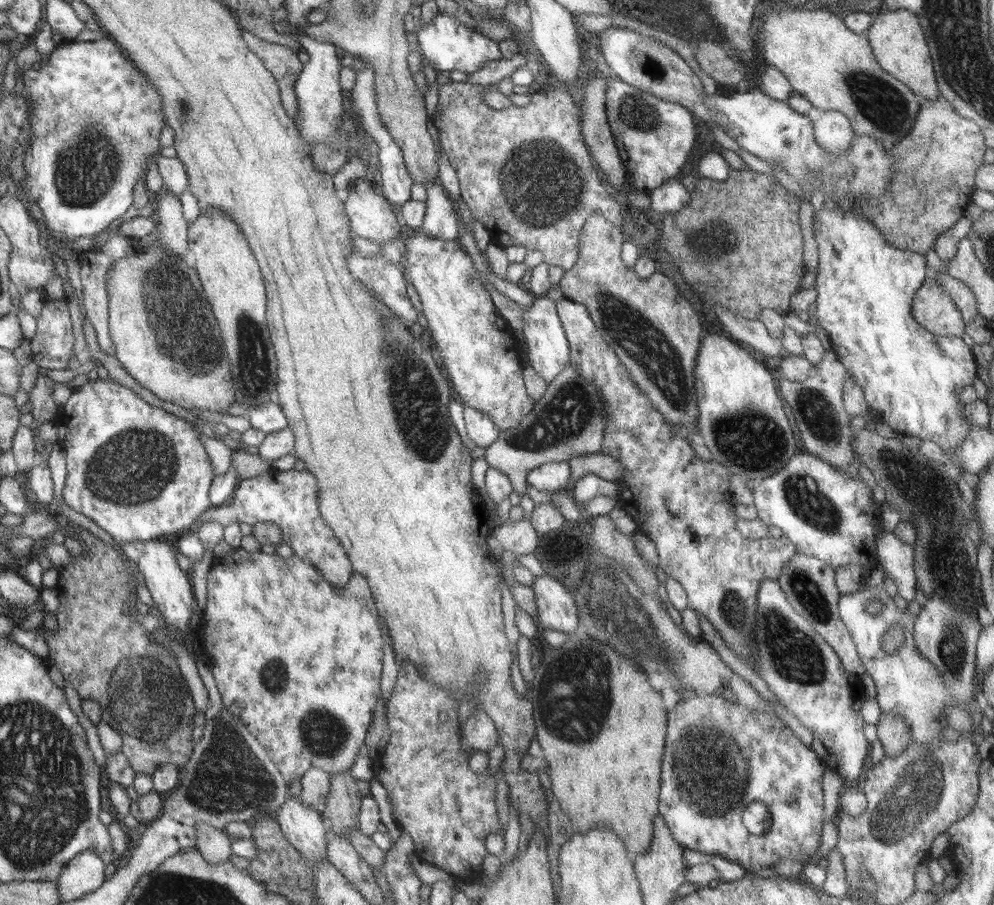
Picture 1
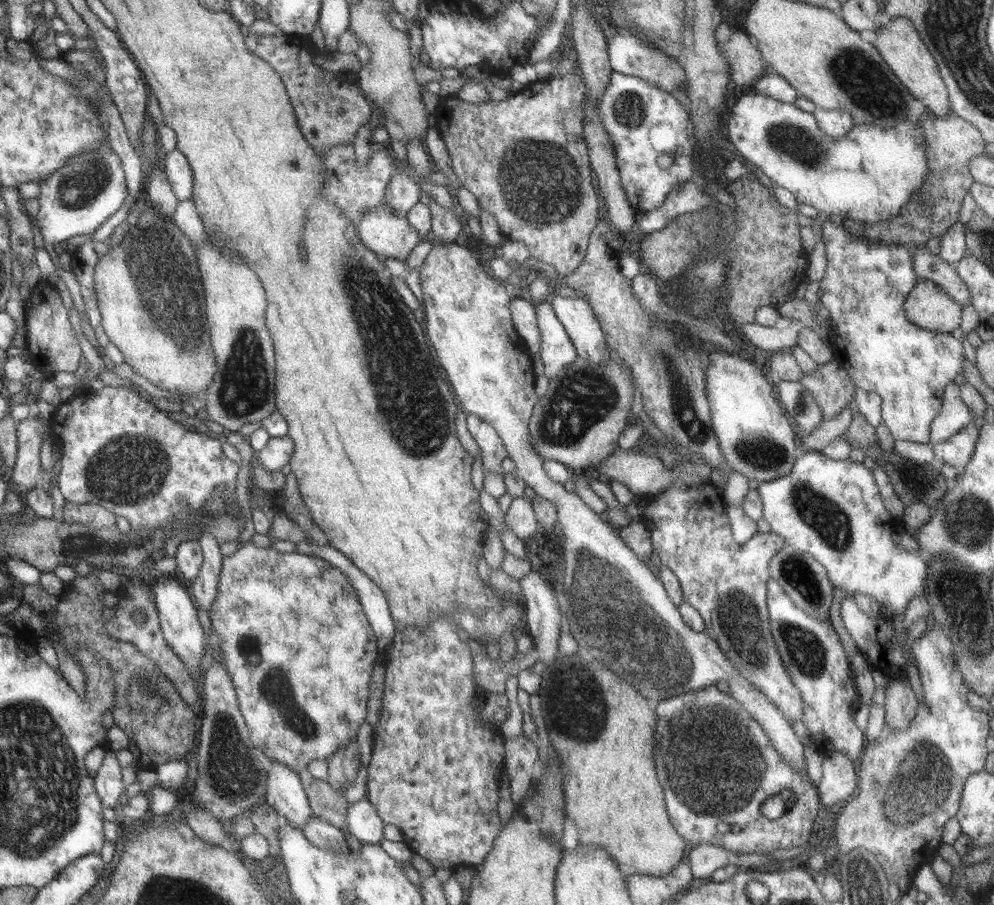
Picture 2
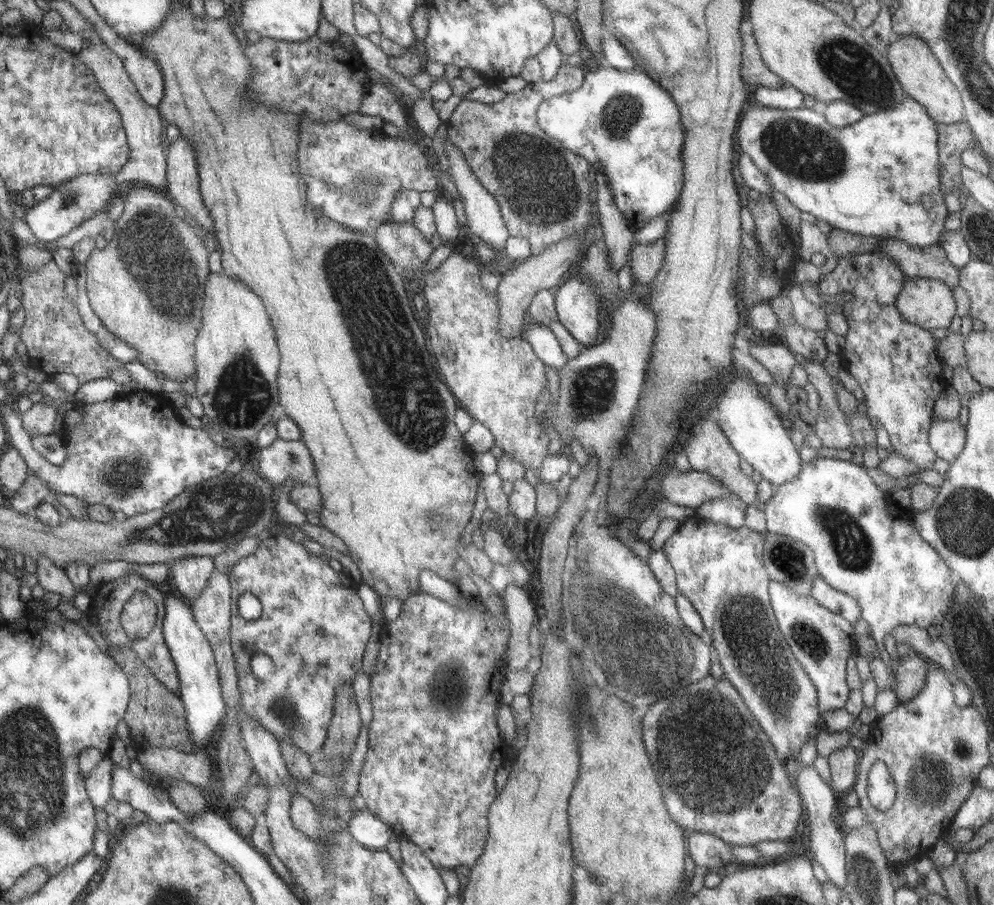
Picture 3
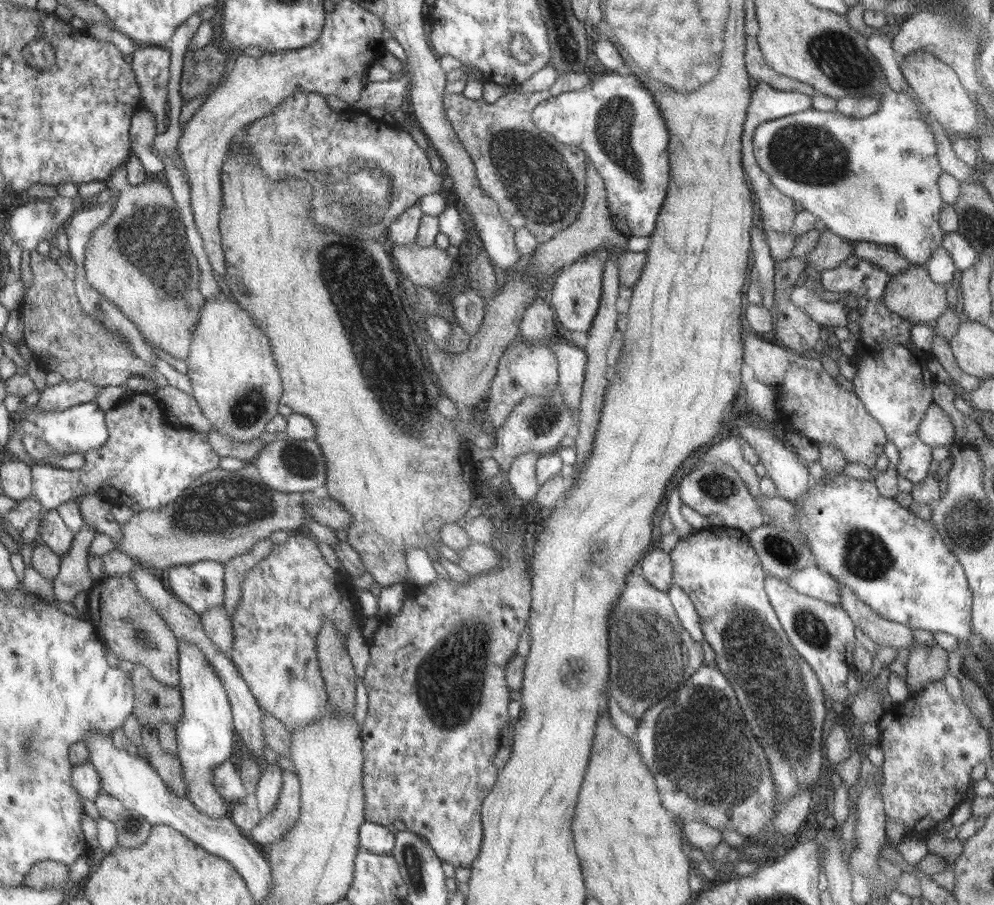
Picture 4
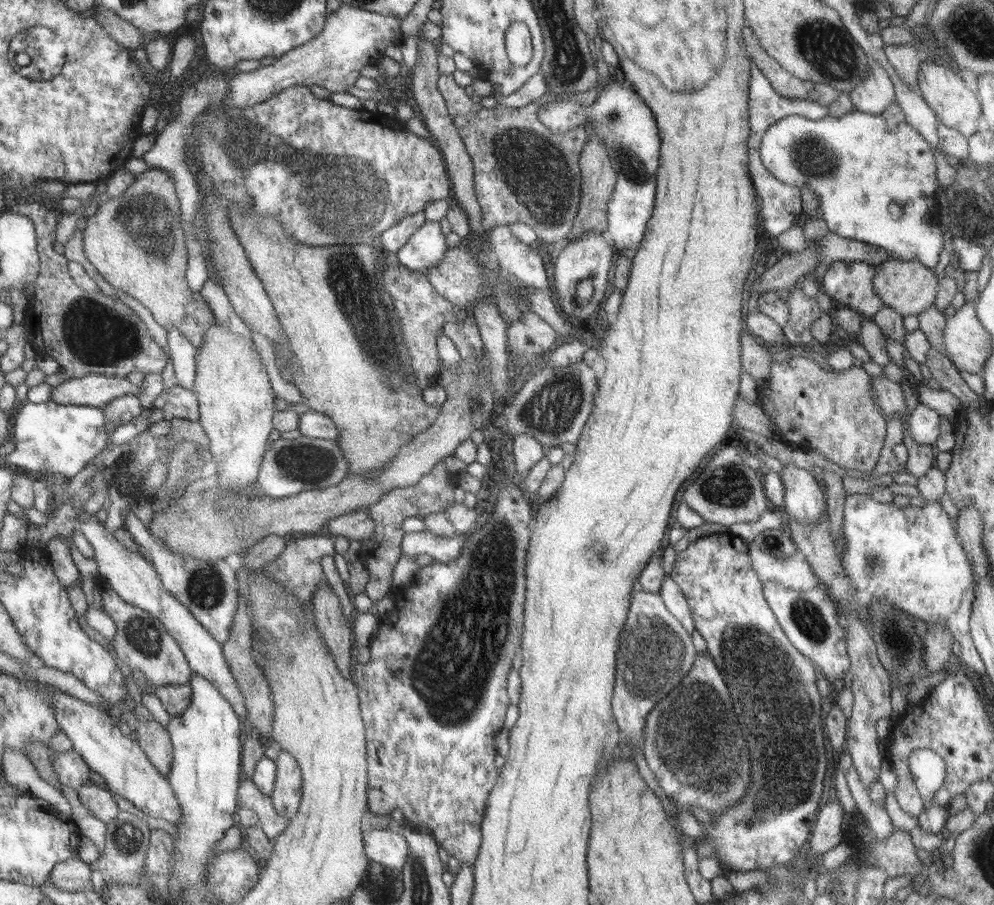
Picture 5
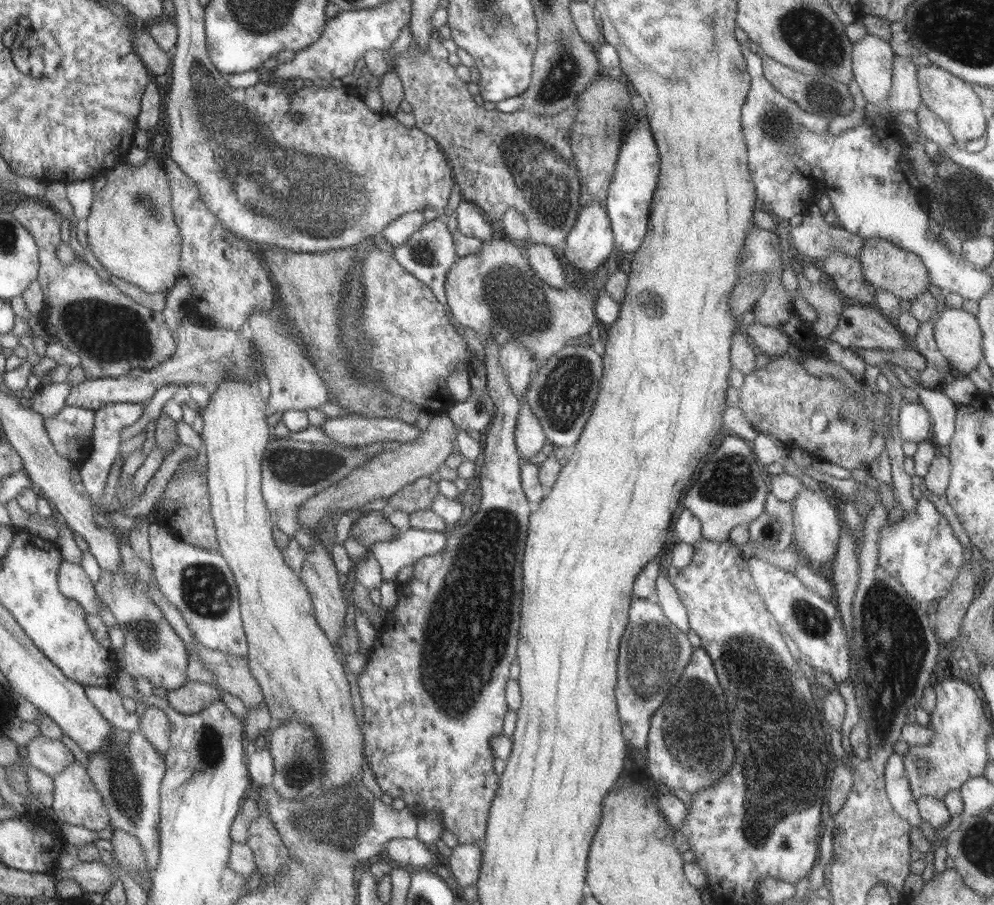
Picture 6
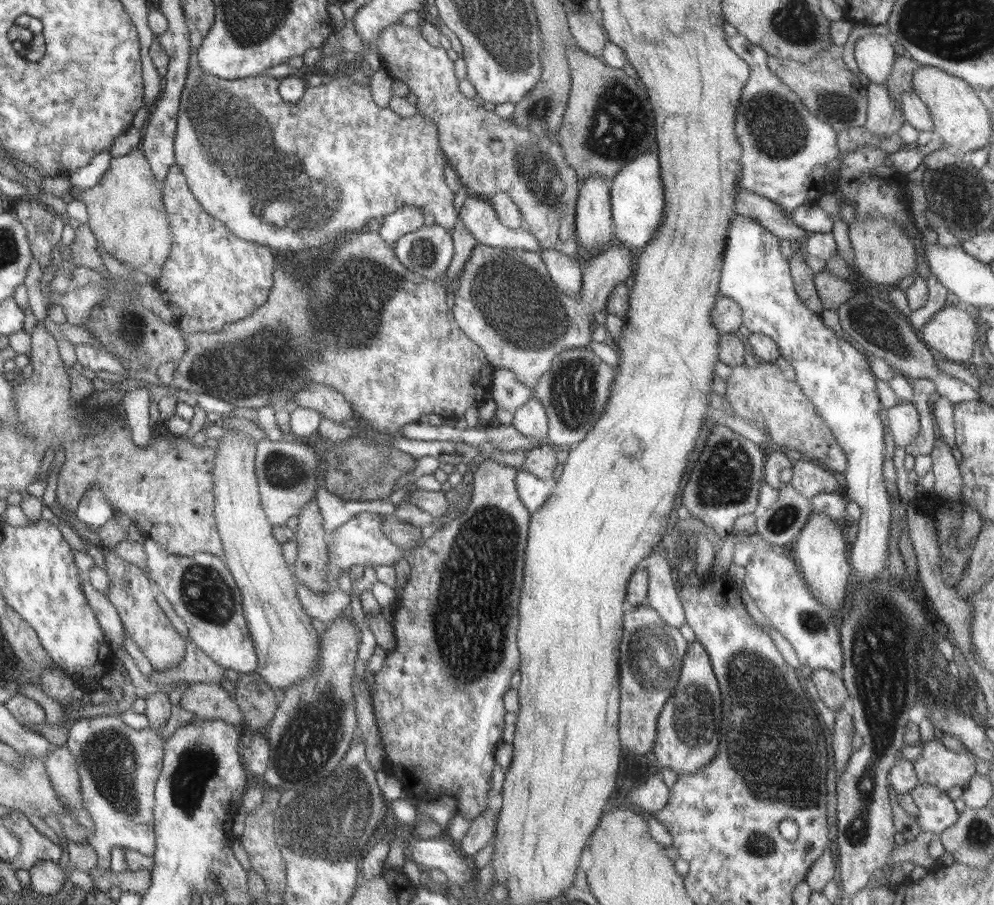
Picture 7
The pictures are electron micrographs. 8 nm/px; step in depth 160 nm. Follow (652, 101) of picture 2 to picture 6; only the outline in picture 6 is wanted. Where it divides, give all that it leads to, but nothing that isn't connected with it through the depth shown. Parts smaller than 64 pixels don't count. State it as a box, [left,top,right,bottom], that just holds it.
[606,120,660,252]

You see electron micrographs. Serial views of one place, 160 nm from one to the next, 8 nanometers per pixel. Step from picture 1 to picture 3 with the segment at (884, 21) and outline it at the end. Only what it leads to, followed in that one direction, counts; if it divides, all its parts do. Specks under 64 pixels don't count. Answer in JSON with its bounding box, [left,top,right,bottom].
[884,35,965,125]

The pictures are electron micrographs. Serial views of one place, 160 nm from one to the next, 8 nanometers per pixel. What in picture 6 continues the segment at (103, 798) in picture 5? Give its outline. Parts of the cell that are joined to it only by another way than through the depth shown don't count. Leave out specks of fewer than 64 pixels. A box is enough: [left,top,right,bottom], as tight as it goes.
[52,760,111,830]

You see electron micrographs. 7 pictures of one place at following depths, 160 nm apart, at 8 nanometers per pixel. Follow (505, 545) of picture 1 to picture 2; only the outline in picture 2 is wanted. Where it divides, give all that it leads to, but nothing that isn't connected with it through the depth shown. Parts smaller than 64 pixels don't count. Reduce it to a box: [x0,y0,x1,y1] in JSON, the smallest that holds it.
[505,496,542,541]

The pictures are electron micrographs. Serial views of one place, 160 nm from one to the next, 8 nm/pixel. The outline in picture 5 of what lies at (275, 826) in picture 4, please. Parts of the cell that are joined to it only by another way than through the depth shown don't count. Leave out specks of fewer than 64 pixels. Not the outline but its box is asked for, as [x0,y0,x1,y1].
[269,746,303,818]

